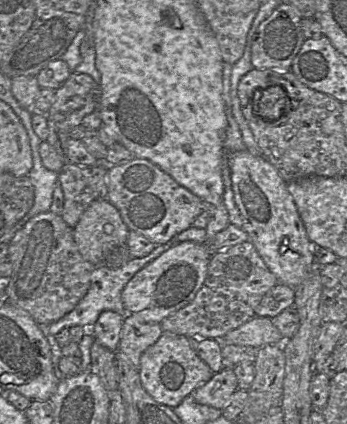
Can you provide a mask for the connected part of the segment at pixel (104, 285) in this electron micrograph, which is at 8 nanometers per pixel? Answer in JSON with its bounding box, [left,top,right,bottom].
[49,241,171,335]

